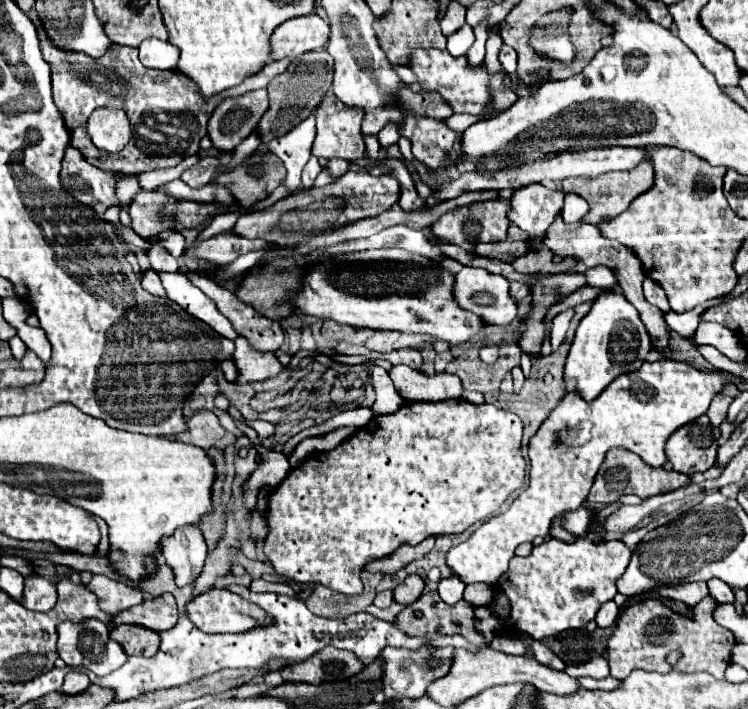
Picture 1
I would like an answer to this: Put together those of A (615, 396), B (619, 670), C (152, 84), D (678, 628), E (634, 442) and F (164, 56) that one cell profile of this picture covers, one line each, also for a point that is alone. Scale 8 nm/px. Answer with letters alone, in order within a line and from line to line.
A E
B D
C
F

